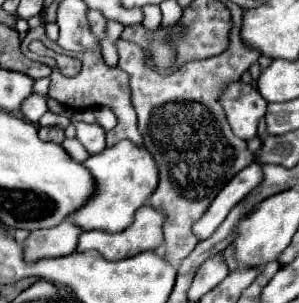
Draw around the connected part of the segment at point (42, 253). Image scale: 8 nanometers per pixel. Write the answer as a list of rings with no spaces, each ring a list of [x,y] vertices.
[[[64,221],[52,229],[38,229],[26,239],[26,261],[38,261],[38,257],[60,257],[76,251],[82,229]]]

